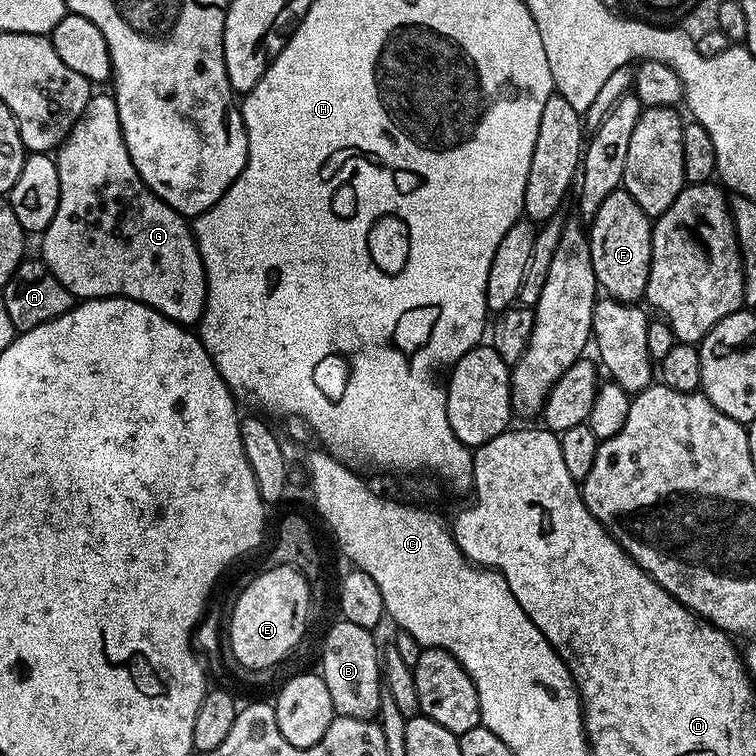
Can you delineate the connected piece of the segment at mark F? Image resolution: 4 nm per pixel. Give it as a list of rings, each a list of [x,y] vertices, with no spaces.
[[[626,191],[612,192],[610,198],[598,206],[598,214],[590,220],[588,241],[596,282],[605,297],[624,304],[637,303],[643,297],[650,278],[652,226],[653,221],[644,213],[642,206],[638,206]]]

